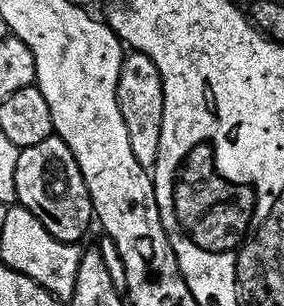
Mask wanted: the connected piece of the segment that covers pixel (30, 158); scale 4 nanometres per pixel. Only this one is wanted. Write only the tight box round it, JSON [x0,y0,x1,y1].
[16,133,94,244]

